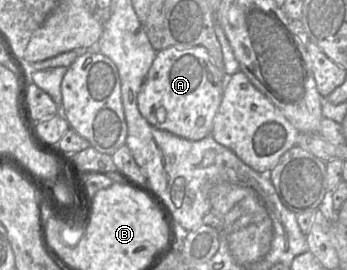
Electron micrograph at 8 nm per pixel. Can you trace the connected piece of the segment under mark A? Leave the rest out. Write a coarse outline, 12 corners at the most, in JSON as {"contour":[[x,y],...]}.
{"contour":[[202,46],[157,51],[137,95],[157,129],[211,134],[228,77]]}

